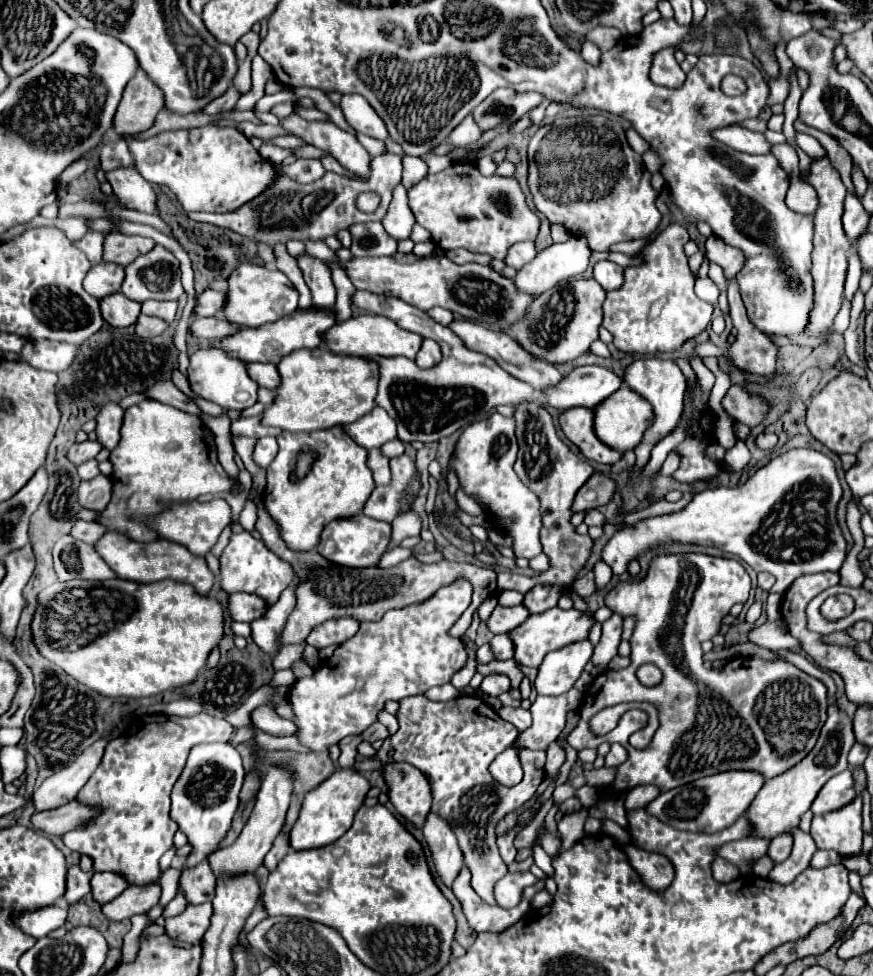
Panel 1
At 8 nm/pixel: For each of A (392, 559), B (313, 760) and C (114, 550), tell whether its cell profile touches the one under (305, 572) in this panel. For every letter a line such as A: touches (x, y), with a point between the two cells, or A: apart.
A: touches (394, 565)
B: touches (428, 599)
C: apart

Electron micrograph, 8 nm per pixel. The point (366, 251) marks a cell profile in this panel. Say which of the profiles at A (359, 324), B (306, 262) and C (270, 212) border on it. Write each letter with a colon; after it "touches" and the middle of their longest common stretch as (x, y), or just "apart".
A: apart
B: apart
C: touches (364, 222)

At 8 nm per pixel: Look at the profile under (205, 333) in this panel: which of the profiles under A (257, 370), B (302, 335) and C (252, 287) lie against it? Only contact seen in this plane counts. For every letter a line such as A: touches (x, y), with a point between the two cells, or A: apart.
A: apart
B: touches (223, 336)
C: touches (228, 322)

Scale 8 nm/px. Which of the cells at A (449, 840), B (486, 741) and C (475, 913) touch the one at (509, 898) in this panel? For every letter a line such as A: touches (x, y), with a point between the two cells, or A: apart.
A: apart
B: touches (494, 887)
C: touches (519, 900)

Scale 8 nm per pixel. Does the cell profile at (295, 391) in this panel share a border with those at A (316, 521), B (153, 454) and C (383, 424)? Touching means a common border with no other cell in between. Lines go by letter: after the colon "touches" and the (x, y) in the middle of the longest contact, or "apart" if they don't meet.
A: touches (311, 431)
B: apart
C: touches (360, 417)

